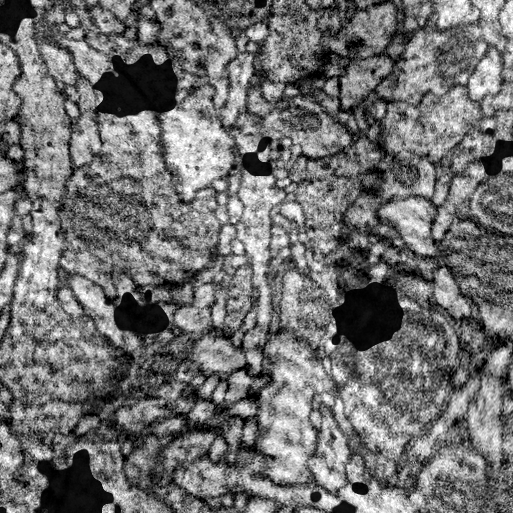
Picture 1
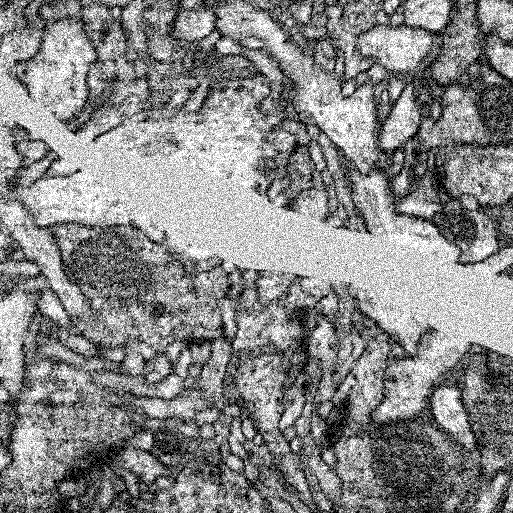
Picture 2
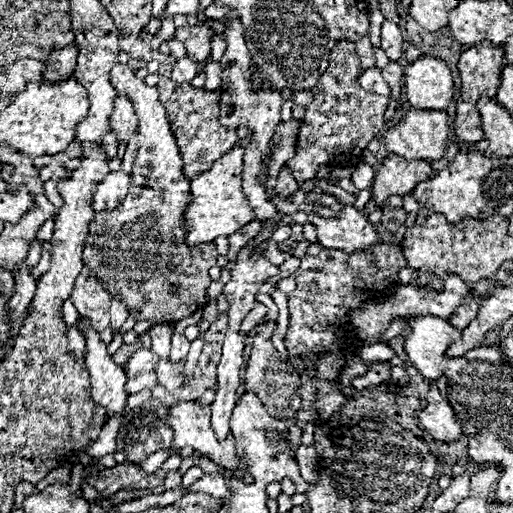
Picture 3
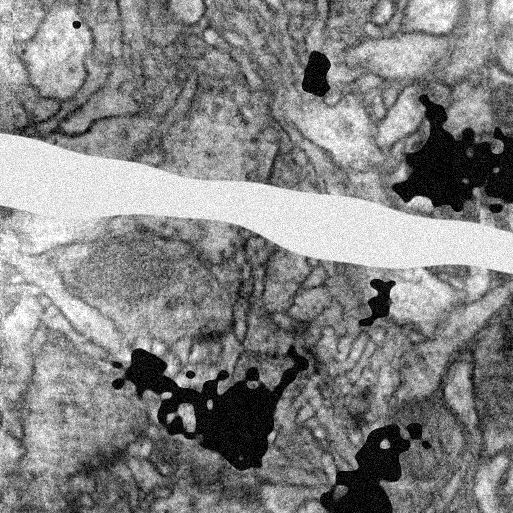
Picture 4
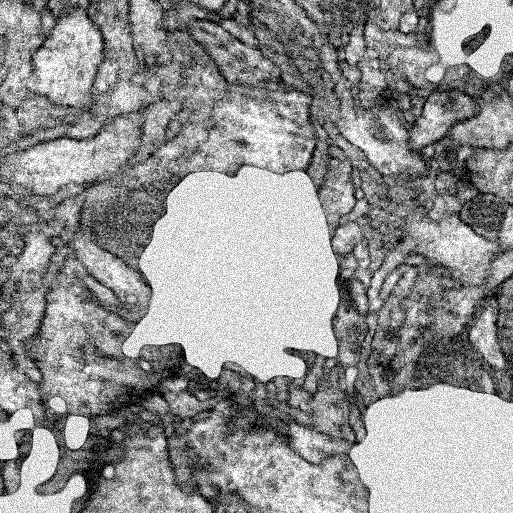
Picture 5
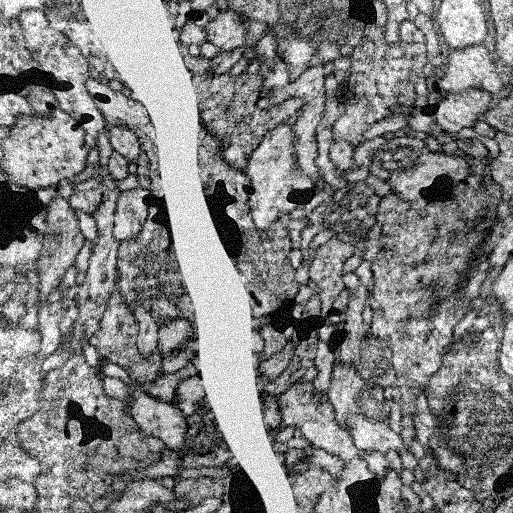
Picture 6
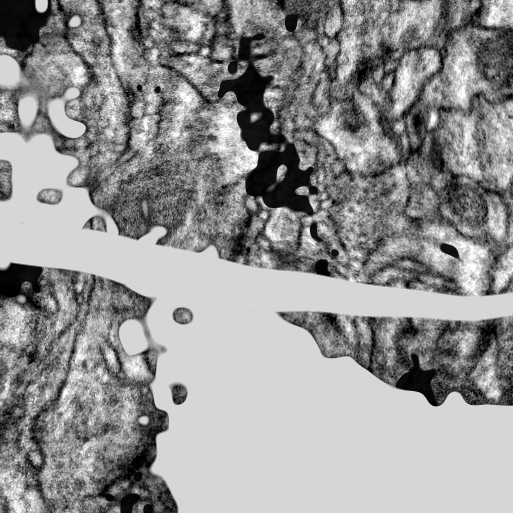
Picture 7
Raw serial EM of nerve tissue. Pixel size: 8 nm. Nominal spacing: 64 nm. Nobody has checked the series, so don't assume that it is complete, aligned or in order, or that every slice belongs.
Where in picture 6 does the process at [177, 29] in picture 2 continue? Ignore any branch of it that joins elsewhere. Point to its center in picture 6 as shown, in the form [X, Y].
[228, 30]

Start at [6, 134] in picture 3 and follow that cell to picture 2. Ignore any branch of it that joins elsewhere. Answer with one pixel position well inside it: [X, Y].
[57, 77]

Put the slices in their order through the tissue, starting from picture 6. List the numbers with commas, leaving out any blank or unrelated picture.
6, 3, 1, 7, 5, 4, 2

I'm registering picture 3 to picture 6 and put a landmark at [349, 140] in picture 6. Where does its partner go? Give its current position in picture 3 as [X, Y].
[296, 181]

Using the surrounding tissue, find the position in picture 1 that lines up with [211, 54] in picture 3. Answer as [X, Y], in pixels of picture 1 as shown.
[139, 7]

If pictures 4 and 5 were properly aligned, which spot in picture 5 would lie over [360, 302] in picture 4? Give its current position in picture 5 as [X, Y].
[398, 237]

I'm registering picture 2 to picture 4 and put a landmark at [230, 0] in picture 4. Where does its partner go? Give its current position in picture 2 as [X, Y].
[248, 5]

